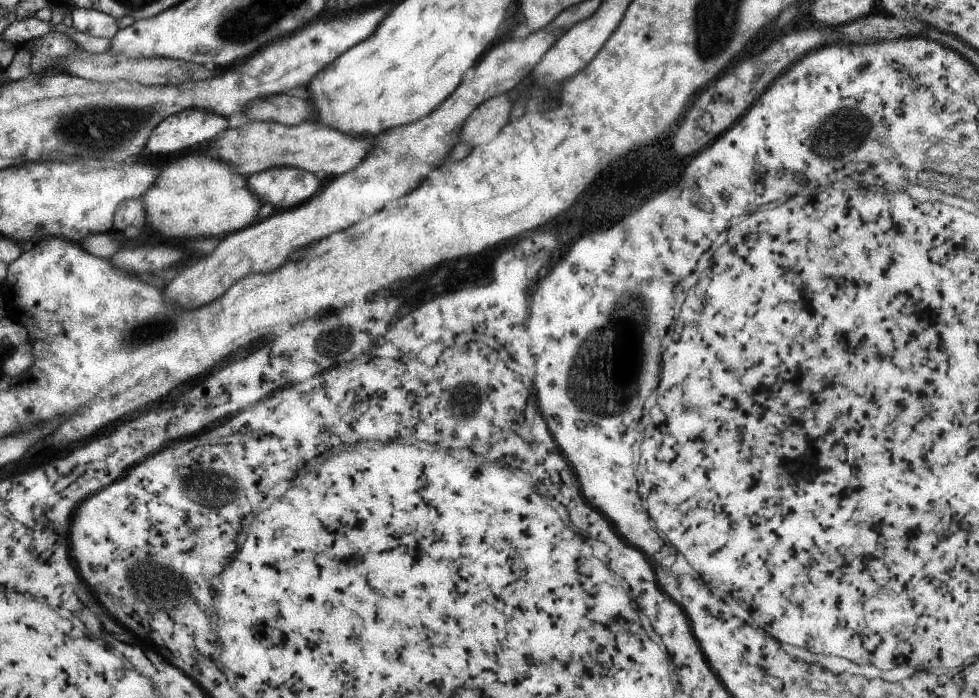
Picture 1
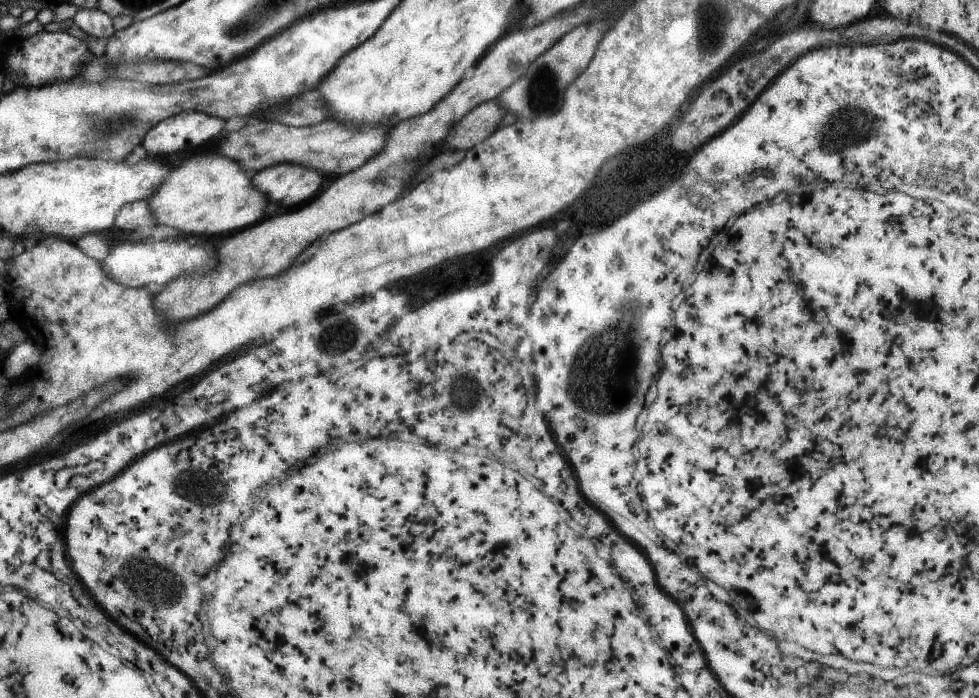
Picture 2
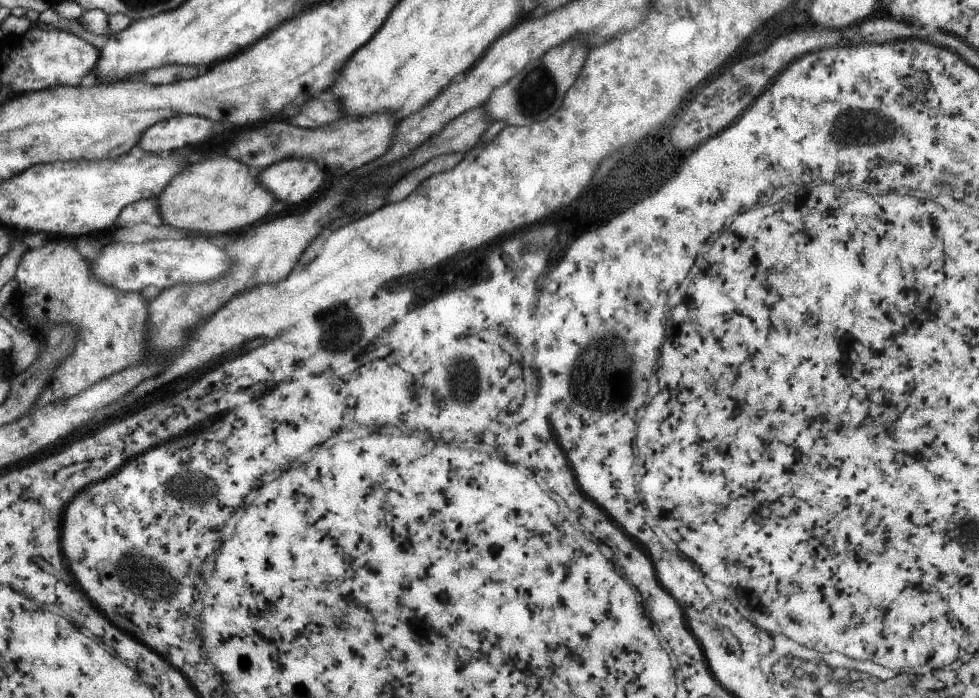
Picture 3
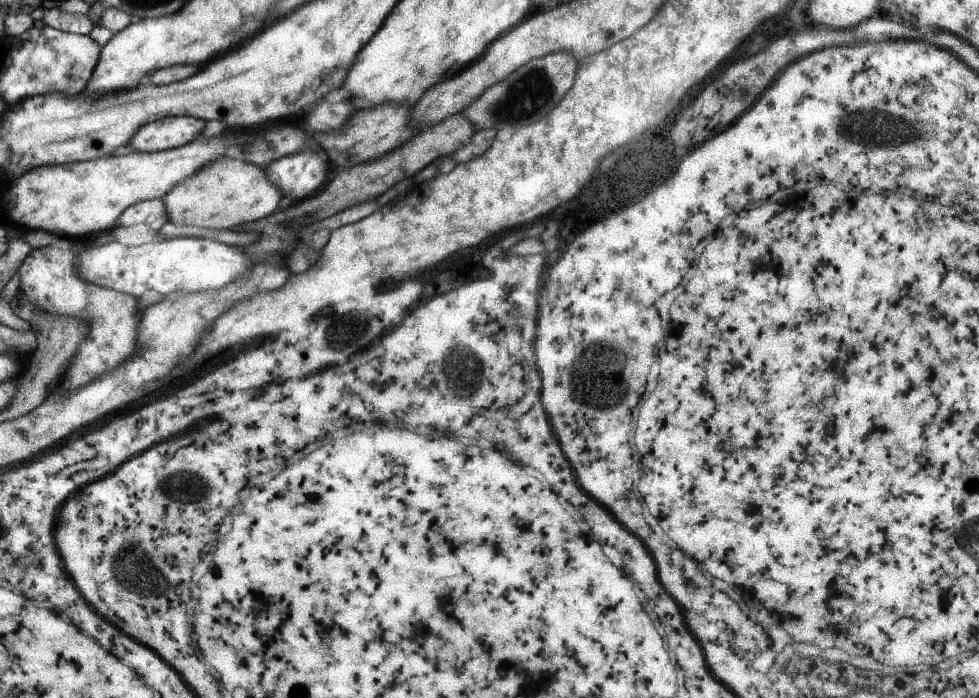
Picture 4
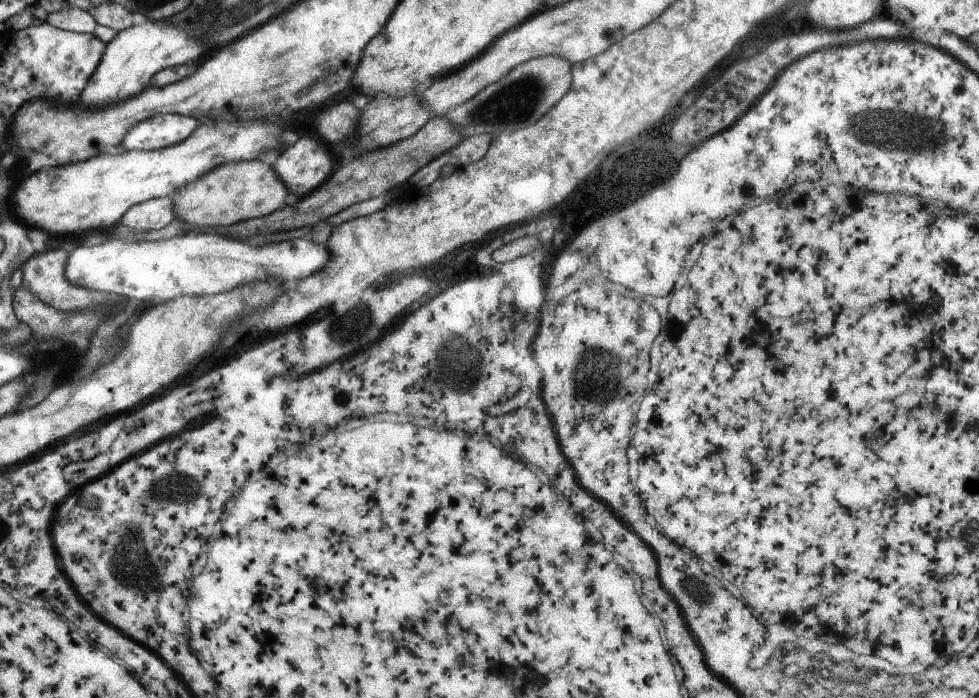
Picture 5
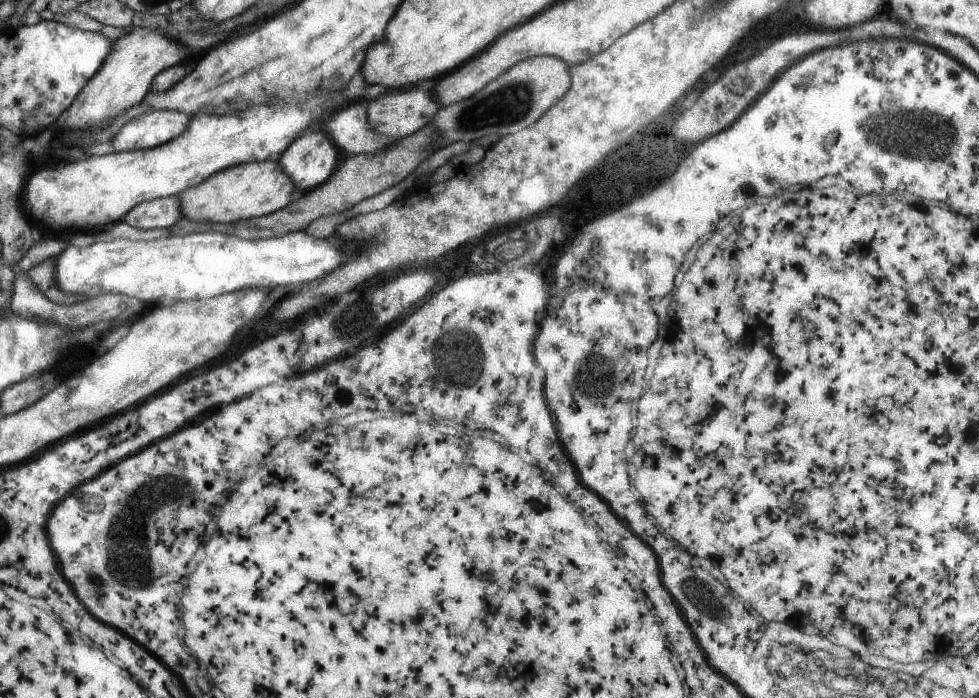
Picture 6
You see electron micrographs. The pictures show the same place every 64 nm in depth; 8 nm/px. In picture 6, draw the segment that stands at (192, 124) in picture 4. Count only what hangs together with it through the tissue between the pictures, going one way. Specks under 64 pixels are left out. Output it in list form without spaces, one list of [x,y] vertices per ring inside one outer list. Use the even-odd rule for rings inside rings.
[[[152,110],[127,122],[110,143],[116,152],[158,147],[182,135],[190,118],[179,111]]]

